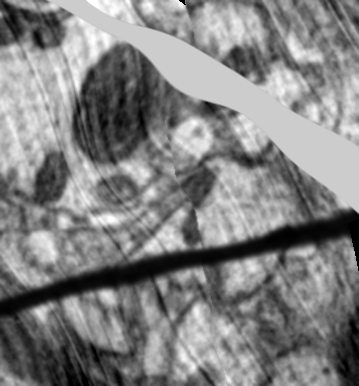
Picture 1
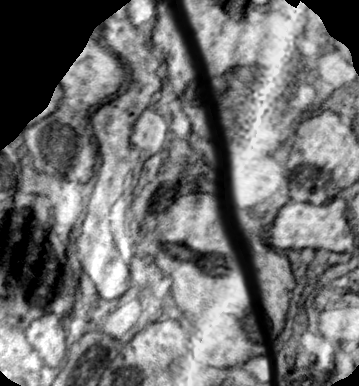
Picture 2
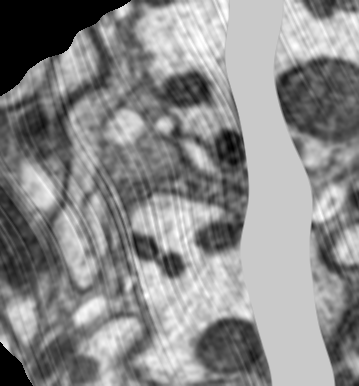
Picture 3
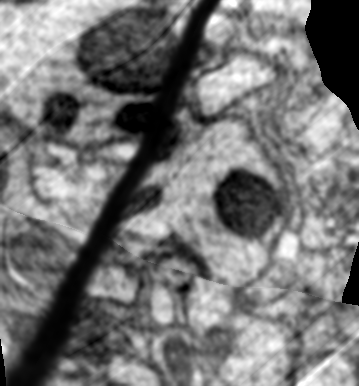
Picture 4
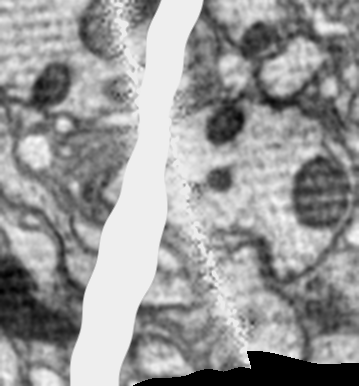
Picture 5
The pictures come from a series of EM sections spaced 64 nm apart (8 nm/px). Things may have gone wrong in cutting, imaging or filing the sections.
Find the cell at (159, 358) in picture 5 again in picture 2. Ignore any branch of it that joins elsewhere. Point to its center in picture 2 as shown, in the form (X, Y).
(44, 335)

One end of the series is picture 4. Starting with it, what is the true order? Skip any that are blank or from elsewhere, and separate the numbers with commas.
4, 2, 3, 1, 5

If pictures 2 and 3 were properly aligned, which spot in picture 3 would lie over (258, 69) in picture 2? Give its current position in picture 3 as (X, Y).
(339, 65)

